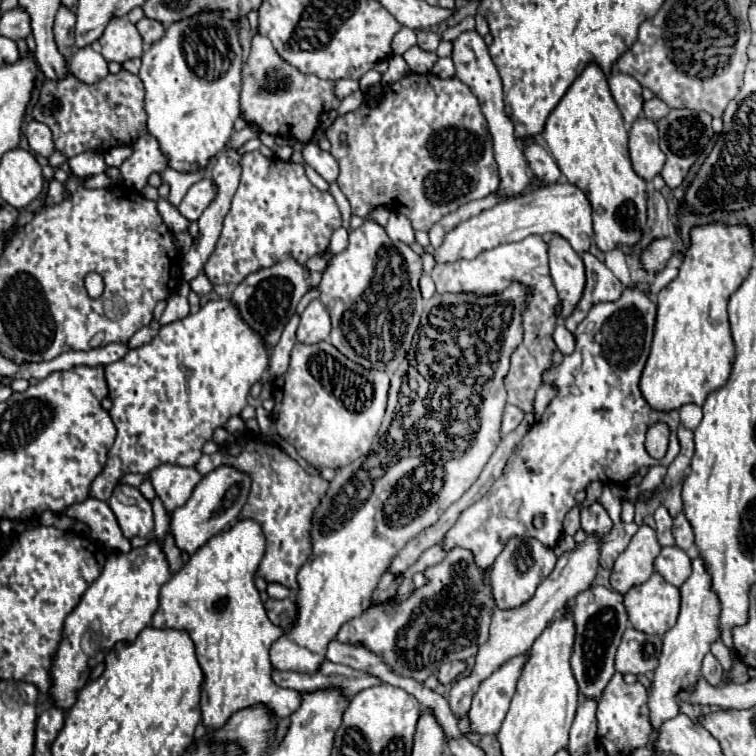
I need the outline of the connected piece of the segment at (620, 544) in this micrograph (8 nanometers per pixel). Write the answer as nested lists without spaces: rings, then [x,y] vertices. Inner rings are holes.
[[[615,524],[615,528],[605,536],[603,544],[601,544],[601,568],[611,570],[615,558],[627,548],[631,536],[637,532],[635,524]]]

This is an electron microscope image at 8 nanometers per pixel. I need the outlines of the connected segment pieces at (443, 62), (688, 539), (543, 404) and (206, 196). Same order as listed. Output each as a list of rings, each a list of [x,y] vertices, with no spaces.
[[[451,57],[438,58],[432,72],[443,79],[454,77],[455,67]]]
[[[679,514],[675,516],[673,520],[673,536],[675,536],[675,542],[681,550],[691,550],[695,540],[693,540],[693,528],[689,524],[689,520],[685,518],[685,514]]]
[[[545,384],[545,386],[541,386],[541,388],[537,390],[537,396],[535,396],[535,406],[533,406],[535,420],[539,420],[539,418],[543,416],[545,408],[547,408],[547,404],[551,402],[551,398],[553,398],[553,396],[555,396],[555,386]]]
[[[205,178],[205,180],[193,184],[187,190],[185,198],[181,200],[181,204],[177,208],[179,208],[181,216],[185,216],[189,222],[191,220],[199,220],[199,216],[203,214],[207,204],[211,204],[213,198],[215,198],[215,184]]]

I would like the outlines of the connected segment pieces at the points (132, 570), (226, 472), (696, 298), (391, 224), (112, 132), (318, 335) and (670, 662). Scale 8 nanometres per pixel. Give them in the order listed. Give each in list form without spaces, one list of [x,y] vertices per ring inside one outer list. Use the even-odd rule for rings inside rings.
[[[151,536],[149,542],[141,548],[133,548],[127,554],[113,552],[107,558],[101,576],[89,586],[79,606],[65,620],[63,642],[59,644],[51,668],[53,704],[59,704],[59,708],[69,710],[71,704],[75,702],[77,692],[85,686],[91,668],[103,662],[107,652],[119,640],[123,642],[135,640],[135,636],[151,622],[155,610],[159,608],[159,590],[169,578],[171,568],[161,548],[161,542],[155,536]],[[65,632],[71,632],[71,638]]]
[[[223,464],[213,472],[205,474],[199,480],[199,484],[193,488],[191,498],[181,508],[177,508],[171,516],[171,532],[175,536],[175,544],[187,554],[193,554],[211,536],[219,534],[221,530],[225,530],[229,524],[237,520],[243,504],[247,502],[249,490],[251,490],[251,476],[233,466]]]
[[[699,226],[691,230],[691,248],[685,252],[679,276],[669,282],[657,300],[657,324],[651,352],[639,388],[653,410],[671,412],[685,404],[701,406],[731,376],[735,348],[727,318],[727,300],[747,278],[753,262],[753,236],[745,226]]]
[[[393,212],[387,226],[385,226],[387,234],[391,240],[401,240],[405,244],[413,244],[415,242],[415,230],[411,228],[411,222],[407,216]]]
[[[117,72],[107,78],[85,84],[73,74],[61,80],[43,80],[39,86],[37,104],[31,108],[33,120],[45,124],[53,132],[55,150],[73,158],[85,150],[105,154],[115,146],[133,146],[137,138],[147,132],[147,114],[143,108],[143,82],[137,74]]]
[[[311,300],[305,312],[301,314],[297,340],[303,344],[317,344],[321,340],[327,340],[329,332],[331,332],[331,320],[327,308],[319,300]]]
[[[695,556],[691,562],[693,562],[693,572],[679,588],[681,590],[681,612],[679,612],[677,624],[663,634],[663,652],[661,652],[659,666],[655,670],[655,678],[653,678],[651,690],[649,690],[649,712],[651,712],[651,724],[655,728],[655,734],[653,734],[651,740],[655,740],[657,728],[659,728],[659,724],[663,720],[669,720],[669,718],[679,714],[679,700],[677,700],[679,688],[693,688],[695,686],[695,682],[701,678],[701,660],[703,660],[703,656],[711,650],[713,642],[721,640],[721,626],[719,626],[721,606],[719,606],[719,596],[711,588],[711,574],[709,574],[707,564],[705,564],[705,560],[701,556]]]

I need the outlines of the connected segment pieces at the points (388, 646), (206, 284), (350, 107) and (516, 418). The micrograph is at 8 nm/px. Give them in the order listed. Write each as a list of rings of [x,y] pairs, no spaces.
[[[457,546],[449,550],[439,564],[427,568],[423,574],[427,578],[425,586],[415,588],[403,600],[393,596],[385,602],[375,602],[361,616],[343,624],[337,634],[341,644],[361,644],[361,648],[381,656],[395,674],[421,684],[447,660],[467,660],[477,654],[479,646],[489,638],[495,608],[489,572],[483,572],[475,564],[467,548]]]
[[[203,272],[191,282],[191,290],[195,292],[195,294],[199,294],[199,296],[205,296],[207,292],[211,292],[211,282],[207,280],[207,276],[203,276]]]
[[[359,89],[343,100],[344,106],[339,106],[338,116],[345,115],[358,108],[364,101],[364,94]]]
[[[507,406],[503,416],[503,434],[509,434],[511,430],[515,430],[521,420],[523,420],[523,412],[515,406]]]

